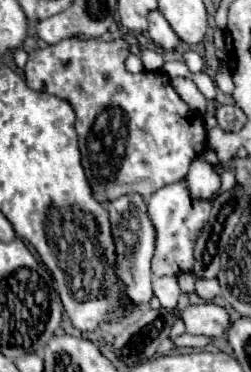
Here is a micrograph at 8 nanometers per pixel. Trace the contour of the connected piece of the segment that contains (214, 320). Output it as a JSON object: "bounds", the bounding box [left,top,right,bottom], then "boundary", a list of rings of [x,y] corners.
{"bounds":[183,302,231,338],"boundary":[[[213,302],[187,306],[183,310],[183,322],[189,334],[203,334],[209,338],[225,336],[231,324],[229,312],[223,306],[217,306]]]}

